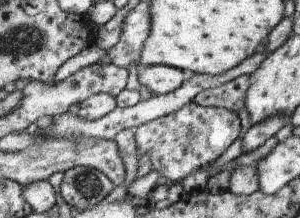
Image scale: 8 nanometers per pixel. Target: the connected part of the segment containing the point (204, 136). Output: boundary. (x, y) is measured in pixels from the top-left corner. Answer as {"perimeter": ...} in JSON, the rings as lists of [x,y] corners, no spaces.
{"perimeter":[[[193,100],[171,114],[138,126],[134,129],[134,137],[140,156],[145,154],[151,156],[152,168],[160,172],[162,181],[181,183],[191,173],[207,168],[215,162],[233,144],[233,141],[240,135],[240,130],[240,118],[237,113],[219,107],[202,107]]]}

